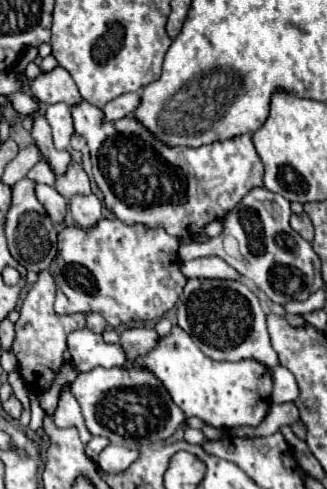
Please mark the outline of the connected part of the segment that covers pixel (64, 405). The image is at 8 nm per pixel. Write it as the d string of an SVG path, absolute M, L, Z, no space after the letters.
M65 387L61 391L61 397L59 397L59 407L53 415L53 421L57 427L77 427L79 429L79 435L81 435L81 441L87 443L91 439L91 433L87 431L85 423L83 423L83 415L81 415L81 407L79 403L75 401L75 397L69 393L69 387Z

